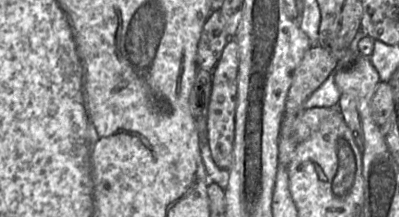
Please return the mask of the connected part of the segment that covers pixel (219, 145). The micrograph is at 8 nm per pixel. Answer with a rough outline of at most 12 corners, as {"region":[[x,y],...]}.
{"region":[[229,38],[212,70],[207,139],[233,163],[239,49]]}

